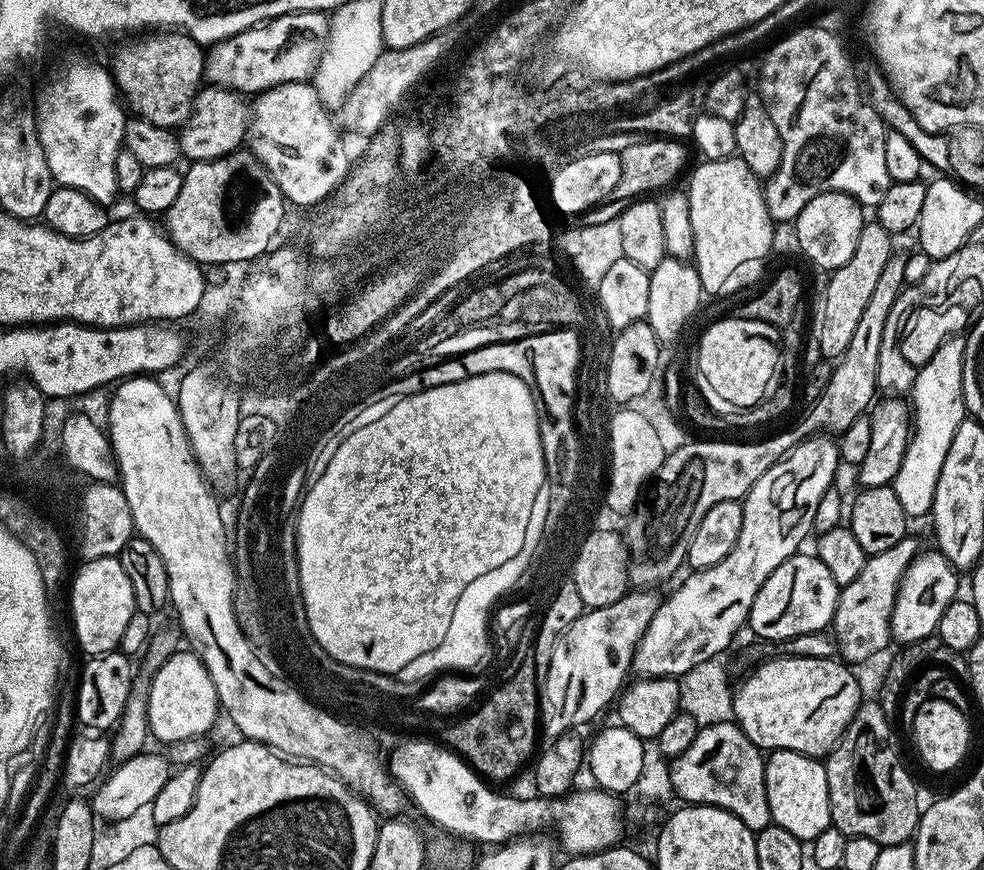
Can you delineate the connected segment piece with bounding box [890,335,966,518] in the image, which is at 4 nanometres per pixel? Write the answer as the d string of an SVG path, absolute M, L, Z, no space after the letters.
M963 335L947 340L925 365L919 367L917 380L910 391L912 426L908 445L902 458L902 466L898 466L898 474L890 485L894 494L898 494L898 502L902 502L902 510L910 518L927 517L931 513L942 464L949 453L959 424L966 417L962 386L964 341Z

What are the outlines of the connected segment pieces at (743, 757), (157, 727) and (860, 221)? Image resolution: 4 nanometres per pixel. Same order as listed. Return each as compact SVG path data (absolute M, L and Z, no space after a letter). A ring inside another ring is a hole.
M729 722L710 724L699 729L694 742L690 743L685 753L671 761L672 790L677 797L681 796L685 805L708 804L711 808L725 808L748 827L752 833L768 828L772 821L769 802L765 788L765 753L741 730L739 724Z
M177 650L169 656L155 676L148 691L148 731L153 737L171 746L177 742L192 742L195 736L208 732L218 713L214 682L200 657L191 650Z
M827 192L818 194L818 198L810 198L794 221L796 240L805 258L827 270L846 266L846 262L854 258L854 250L858 250L858 238L866 223L864 215L866 212L862 205L845 192Z

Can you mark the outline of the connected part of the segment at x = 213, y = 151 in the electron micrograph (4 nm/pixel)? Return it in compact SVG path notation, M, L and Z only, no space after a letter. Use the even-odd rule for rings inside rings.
M204 86L196 95L196 102L192 107L192 113L188 121L179 129L180 151L185 157L189 156L189 161L212 160L220 156L228 156L236 151L245 143L248 126L250 123L250 108L246 103L245 97L239 92L234 92L230 88L219 86Z

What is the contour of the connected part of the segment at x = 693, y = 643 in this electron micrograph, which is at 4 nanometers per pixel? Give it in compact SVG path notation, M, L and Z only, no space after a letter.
M828 434L812 435L792 449L783 460L770 466L770 470L766 470L766 474L762 474L758 482L754 482L742 501L742 530L738 534L738 542L734 542L734 550L730 550L730 554L726 554L726 558L722 558L722 562L714 566L689 571L689 576L669 596L665 595L661 599L660 608L650 620L650 626L646 626L646 634L640 639L632 659L632 672L637 677L679 678L700 662L731 649L734 634L748 623L748 615L754 606L754 598L758 598L758 590L762 590L762 583L782 562L801 549L800 544L813 531L818 504L822 501L822 496L833 487L836 467L841 467L839 443Z

